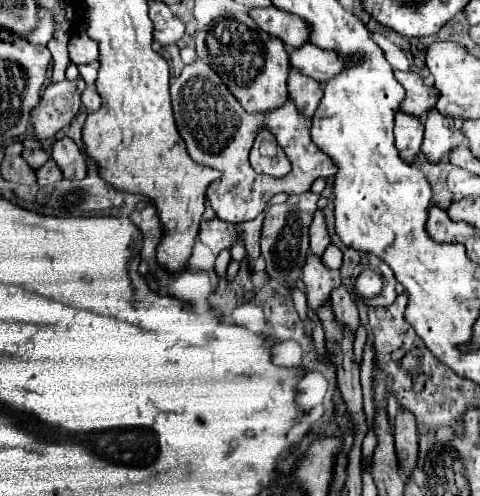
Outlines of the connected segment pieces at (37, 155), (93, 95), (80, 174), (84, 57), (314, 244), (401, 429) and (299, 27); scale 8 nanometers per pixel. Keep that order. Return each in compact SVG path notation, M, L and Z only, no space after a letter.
M36 148L36 150L24 150L22 152L22 156L24 156L24 160L34 168L34 170L38 170L50 156L48 156L48 152L44 152L42 148Z
M86 88L86 90L82 92L82 104L86 106L88 112L96 112L96 110L100 108L102 100L100 100L100 96L98 96L98 92L96 92L94 88Z
M68 136L54 142L52 158L60 166L64 178L82 180L86 176L86 160L84 160L80 148Z
M76 18L76 22L70 28L68 52L74 64L94 64L98 60L98 44L88 38L84 18Z
M318 210L310 224L310 252L316 256L322 256L328 244L330 244L330 234L326 230L326 218L324 218L324 212Z
M398 412L394 422L394 440L396 440L396 454L406 478L412 476L418 460L418 430L416 420L410 412Z
M276 6L270 8L256 8L250 12L254 22L268 34L280 38L286 46L298 48L300 44L308 42L308 26L300 16L292 16Z

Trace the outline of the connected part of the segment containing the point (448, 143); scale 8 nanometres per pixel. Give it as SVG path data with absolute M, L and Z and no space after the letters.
M432 108L432 112L428 112L426 118L426 132L422 140L422 152L426 154L426 158L430 162L438 162L462 142L464 134L456 128L454 118L442 116L436 108Z

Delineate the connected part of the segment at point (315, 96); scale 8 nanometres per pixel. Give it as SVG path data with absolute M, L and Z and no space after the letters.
M290 66L290 78L288 78L288 92L290 96L296 100L296 106L312 116L316 106L320 104L320 96L322 96L322 84L316 84L312 80L308 80L308 76L300 76L300 72L296 72L296 68Z

